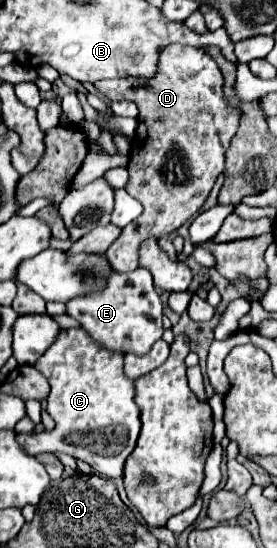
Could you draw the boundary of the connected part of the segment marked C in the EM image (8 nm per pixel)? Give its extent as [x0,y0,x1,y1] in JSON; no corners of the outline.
[16,328,140,478]

